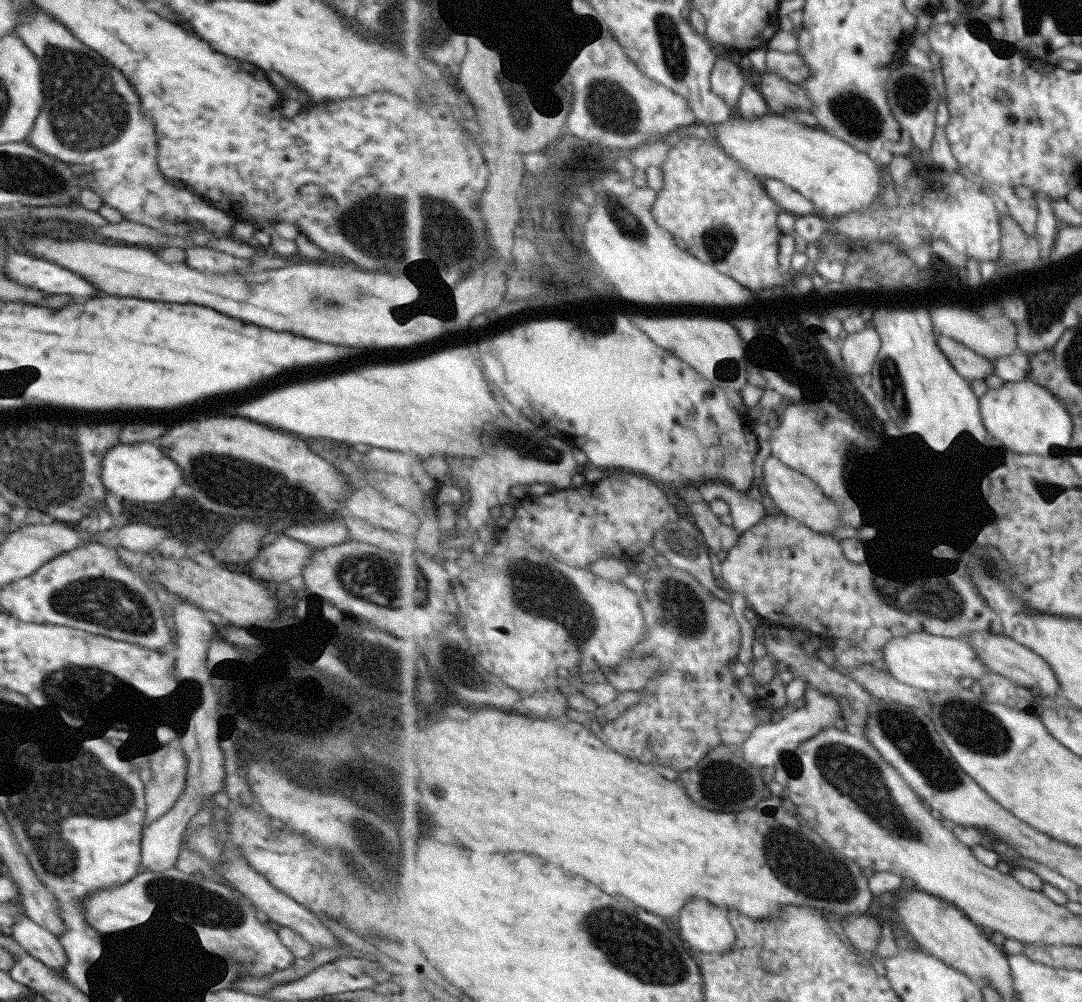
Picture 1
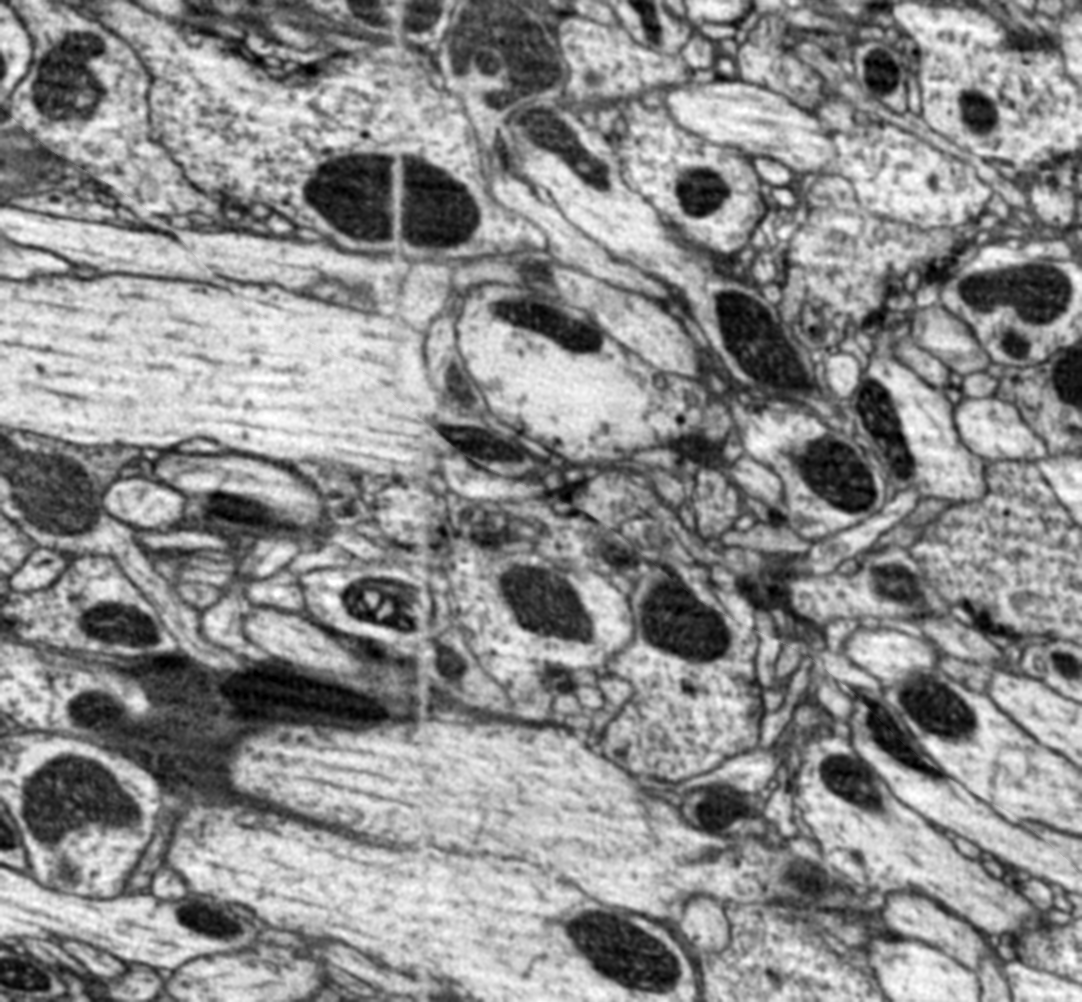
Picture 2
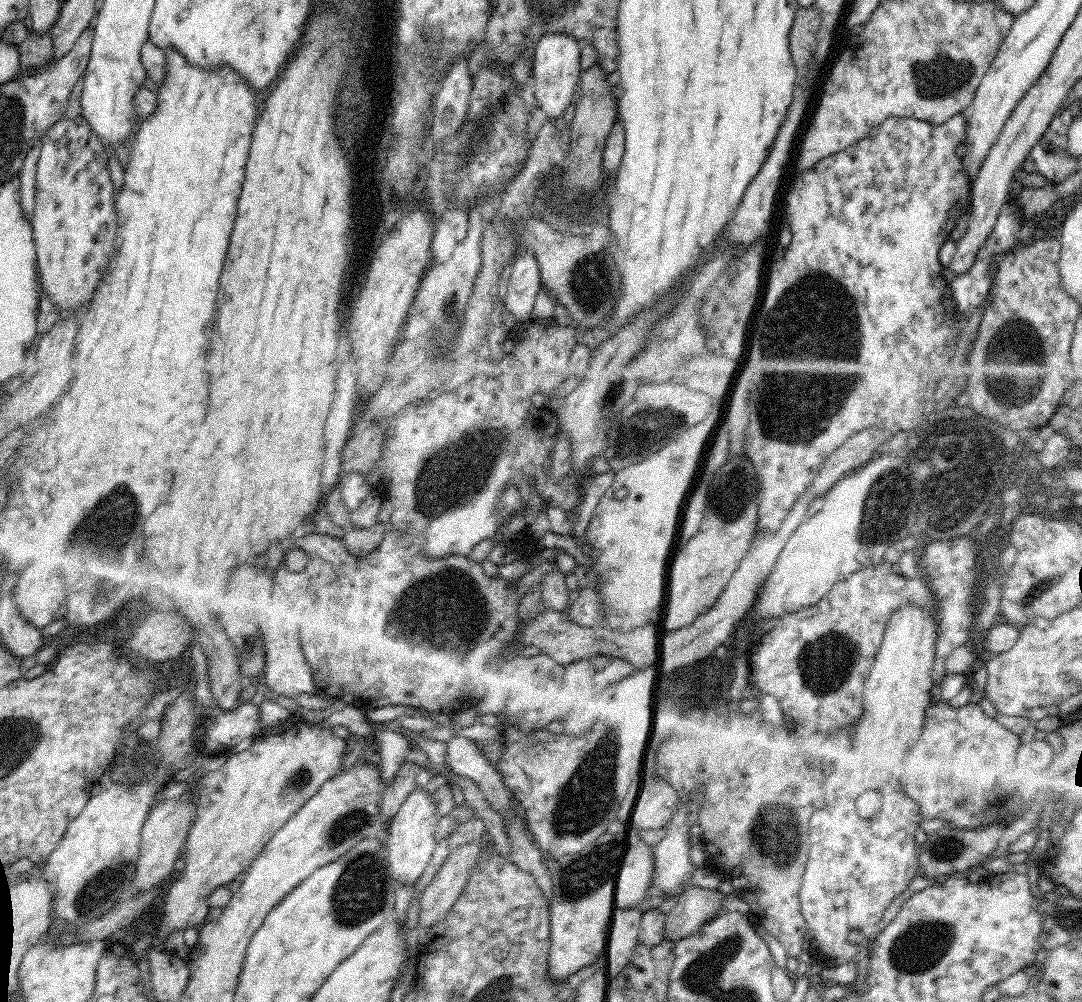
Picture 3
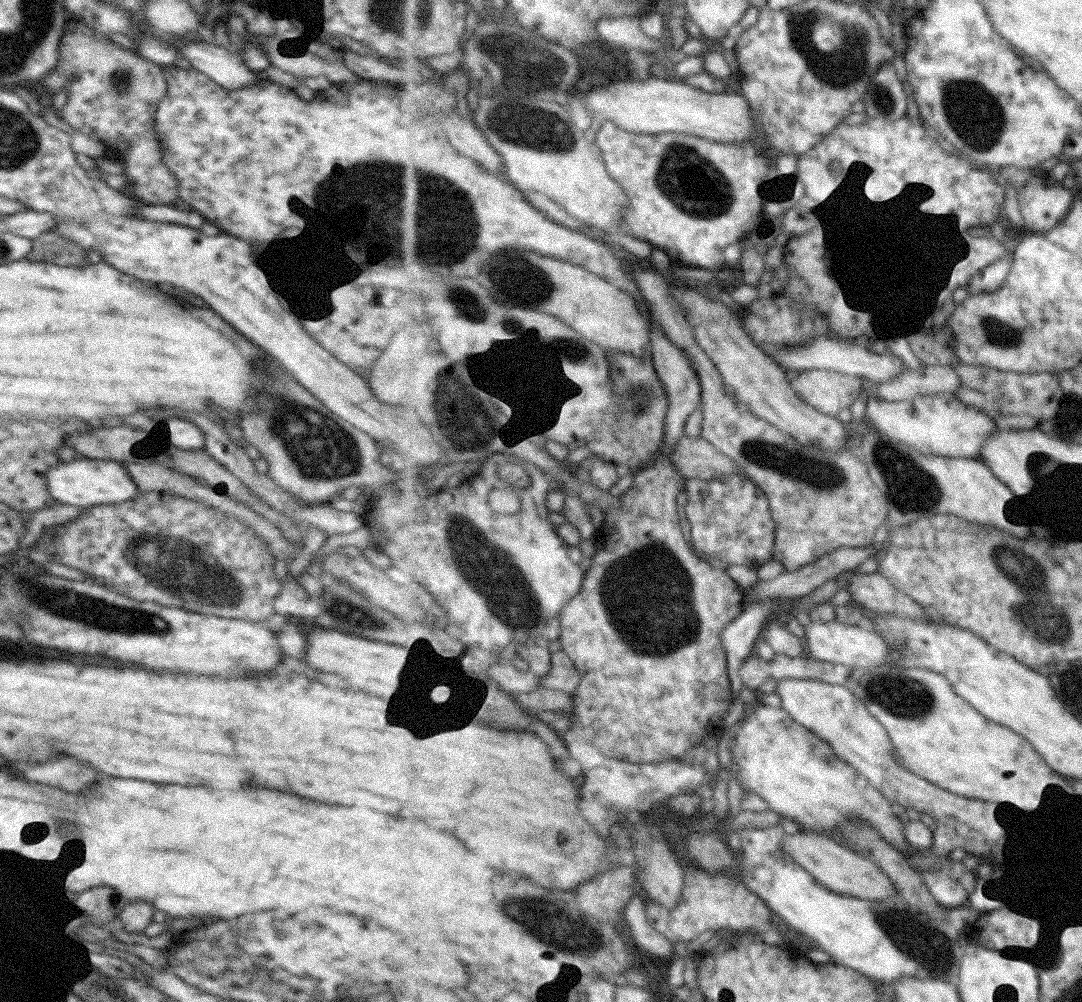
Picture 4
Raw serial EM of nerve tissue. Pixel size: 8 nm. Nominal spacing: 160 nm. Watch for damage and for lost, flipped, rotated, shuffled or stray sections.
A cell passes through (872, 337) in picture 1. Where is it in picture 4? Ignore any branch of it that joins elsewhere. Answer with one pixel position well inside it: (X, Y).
(829, 391)

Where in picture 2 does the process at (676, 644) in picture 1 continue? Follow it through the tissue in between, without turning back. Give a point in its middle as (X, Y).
(694, 660)

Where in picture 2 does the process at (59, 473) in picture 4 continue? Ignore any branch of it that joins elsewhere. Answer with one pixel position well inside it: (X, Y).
(144, 505)

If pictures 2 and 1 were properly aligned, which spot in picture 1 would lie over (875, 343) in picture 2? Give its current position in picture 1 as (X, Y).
(883, 321)

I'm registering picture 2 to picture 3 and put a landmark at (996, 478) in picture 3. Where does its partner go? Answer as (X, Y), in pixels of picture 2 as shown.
(506, 18)

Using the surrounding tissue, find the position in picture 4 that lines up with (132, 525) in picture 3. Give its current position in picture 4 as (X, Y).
(569, 905)

